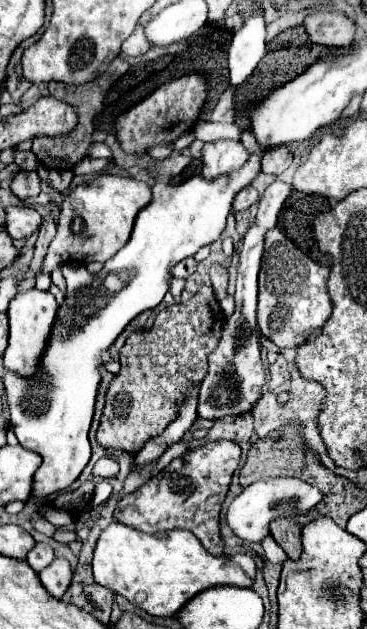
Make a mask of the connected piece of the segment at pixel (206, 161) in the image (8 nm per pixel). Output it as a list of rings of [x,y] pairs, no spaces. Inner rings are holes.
[[[217,140],[209,142],[203,146],[203,178],[205,180],[215,180],[219,176],[227,176],[249,160],[249,152],[241,142],[231,142],[231,140]]]

